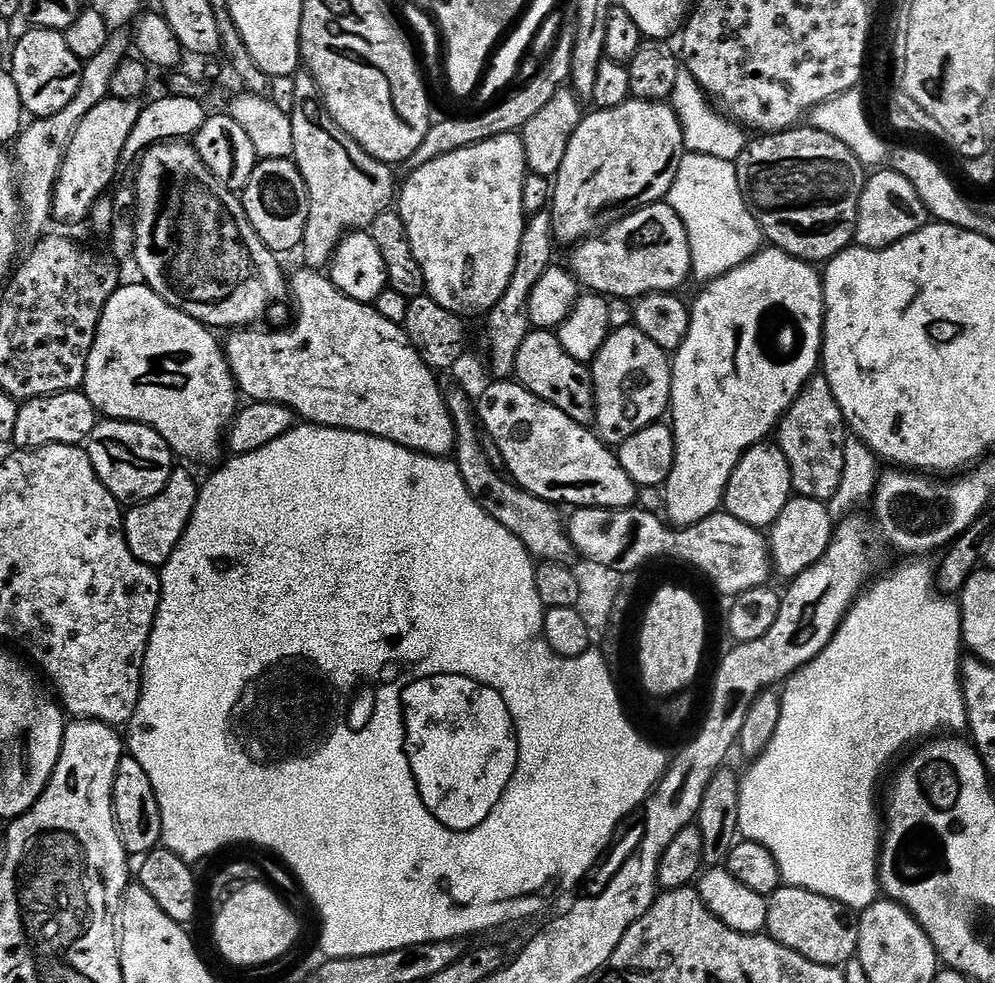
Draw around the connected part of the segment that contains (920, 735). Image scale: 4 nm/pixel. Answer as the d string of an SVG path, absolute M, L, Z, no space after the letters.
M904 558L897 568L892 568L884 577L873 579L871 583L867 585L865 591L861 592L856 597L852 607L848 609L848 613L845 614L844 620L840 624L840 629L832 635L832 640L829 644L817 654L816 657L809 663L805 664L803 668L799 668L797 672L793 672L788 677L786 683L782 688L782 695L780 701L782 702L782 718L778 722L778 730L774 734L774 738L770 738L770 742L765 746L763 752L759 756L755 757L751 761L752 764L748 768L748 773L742 776L739 781L739 795L740 795L740 822L739 827L747 833L747 835L753 840L755 844L761 844L766 846L766 850L770 850L774 854L774 862L778 862L778 870L780 871L780 879L785 885L791 886L795 889L804 888L808 892L817 892L819 896L825 896L831 900L837 900L840 904L843 904L845 908L849 910L863 910L871 906L876 902L881 895L882 889L880 887L880 878L878 875L878 861L880 858L880 850L882 847L882 812L876 809L876 787L880 784L880 775L887 770L888 764L892 764L896 760L896 756L903 757L905 753L909 751L908 744L911 746L919 745L921 742L927 741L929 738L935 737L939 728L953 728L953 733L960 734L967 729L968 726L968 707L964 701L964 695L962 694L962 686L960 685L960 666L962 663L962 637L960 635L960 606L959 603L951 595L945 594L940 591L938 587L938 572L935 567L932 568L927 564L927 559L924 558Z

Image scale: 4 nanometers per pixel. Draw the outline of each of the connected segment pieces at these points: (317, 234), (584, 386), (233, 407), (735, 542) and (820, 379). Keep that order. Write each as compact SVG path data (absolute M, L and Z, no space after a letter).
M307 70L297 71L292 88L292 118L294 132L293 157L308 191L308 221L304 231L303 263L313 270L324 270L332 263L336 247L349 230L364 230L378 214L389 211L398 192L398 180L392 177L393 165L366 154L327 110L320 91Z
M532 330L518 350L515 379L528 391L532 391L550 406L562 410L574 422L585 426L596 419L596 395L592 386L592 374L589 365L578 362L562 350L562 342L552 330Z
M143 282L135 283L125 283L117 288L115 294L110 298L110 302L106 302L104 313L100 315L100 323L96 325L94 346L90 350L88 361L86 362L86 374L84 375L82 391L85 396L90 398L90 402L96 407L96 411L101 417L113 420L135 420L137 424L150 426L158 434L162 434L162 438L172 447L172 451L177 457L185 456L188 460L212 460L219 454L220 448L222 452L226 433L232 423L233 416L238 411L238 403L236 404L238 389L236 387L236 380L232 377L232 371L228 369L228 358L225 349L222 347L221 341L219 344L212 337L215 335L205 325L201 324L200 321L195 320L193 316L187 316L182 310L167 304L147 284Z
M723 510L688 528L672 528L670 542L663 551L665 555L677 557L684 564L688 562L708 575L717 590L727 598L738 597L746 590L765 587L769 576L772 576L767 537L759 529L739 522Z
M823 374L813 376L796 401L788 407L786 415L780 417L779 436L778 447L782 454L786 454L786 462L790 466L793 493L815 500L832 501L842 482L846 425L830 382Z

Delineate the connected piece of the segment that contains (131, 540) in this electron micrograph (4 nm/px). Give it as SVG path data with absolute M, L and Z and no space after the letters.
M177 467L172 473L170 482L166 482L157 496L143 502L136 502L132 508L123 513L124 537L134 554L134 558L157 570L163 569L164 563L172 556L176 544L184 537L186 526L194 514L196 500L200 496L198 480L186 469Z

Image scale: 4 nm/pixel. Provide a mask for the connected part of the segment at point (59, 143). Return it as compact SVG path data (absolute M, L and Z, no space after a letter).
M109 35L102 54L94 54L94 58L90 58L84 64L82 82L78 86L78 94L74 94L74 98L70 102L70 106L58 110L58 114L53 116L33 119L32 125L29 128L27 125L16 137L14 163L18 173L18 195L24 220L25 222L27 220L30 227L42 228L48 220L51 221L53 217L52 195L56 189L56 179L60 173L70 138L74 134L78 122L82 122L82 118L86 118L86 114L90 114L90 110L94 110L94 106L98 106L98 102L109 99L114 70L118 70L120 63L129 55L128 48L130 52L129 37L127 40L124 36Z

